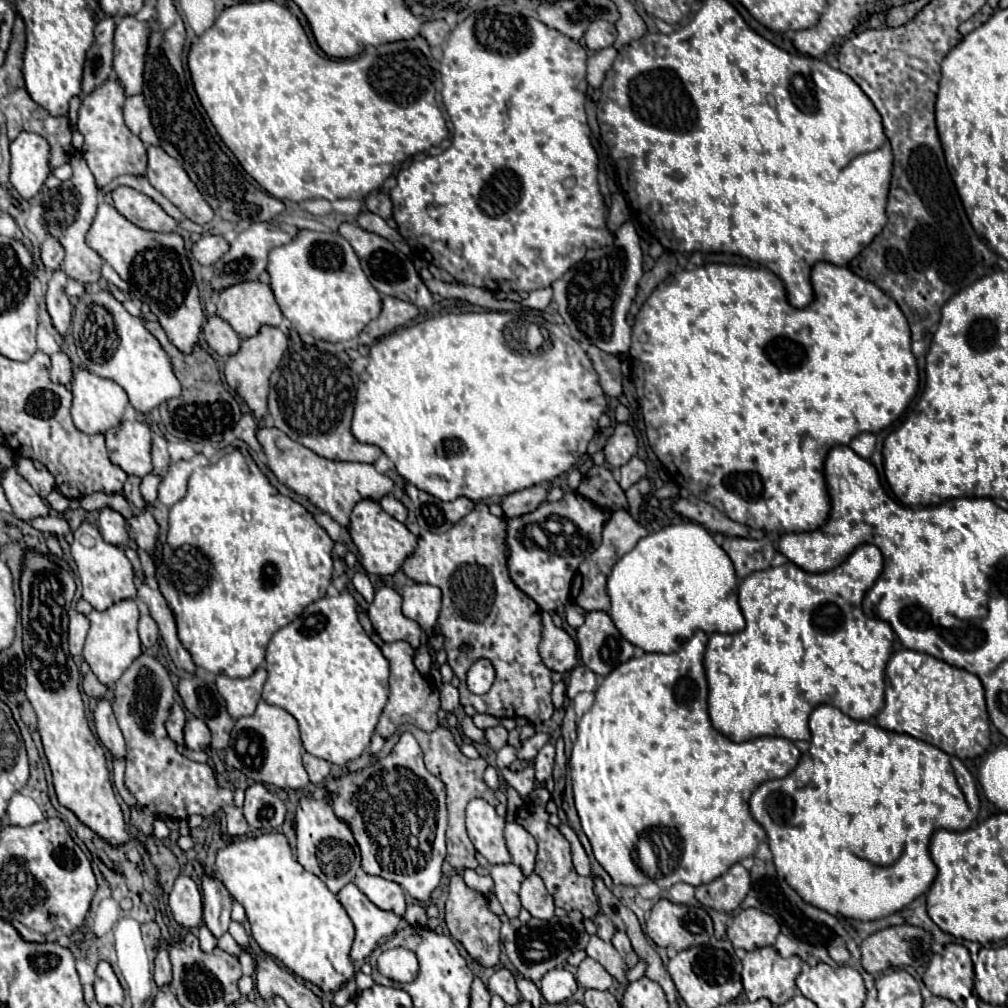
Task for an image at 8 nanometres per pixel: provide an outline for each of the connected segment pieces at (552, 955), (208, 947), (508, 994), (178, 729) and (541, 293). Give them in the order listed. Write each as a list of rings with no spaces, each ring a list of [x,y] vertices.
[[[564,917],[564,923],[560,919],[550,919],[550,921],[540,921],[540,919],[530,919],[528,923],[522,923],[520,919],[510,919],[508,923],[502,925],[500,933],[502,945],[506,949],[508,959],[516,967],[516,971],[524,977],[528,977],[534,983],[540,983],[540,979],[556,967],[562,967],[566,959],[572,955],[572,947],[578,943],[578,949],[584,949],[588,943],[588,933],[584,927],[578,923],[574,925],[570,917]]]
[[[206,925],[198,929],[198,939],[200,939],[200,949],[206,953],[210,953],[216,947],[216,939],[214,935],[210,935],[210,931],[206,931]]]
[[[500,969],[496,971],[490,979],[488,979],[488,991],[490,995],[498,995],[502,997],[502,1001],[506,1005],[518,1005],[520,997],[518,997],[518,989],[516,989],[516,983],[514,983],[514,975],[512,971],[508,969]]]
[[[174,703],[172,709],[170,709],[170,717],[166,721],[166,731],[168,731],[168,735],[170,735],[172,741],[182,743],[182,727],[184,727],[184,723],[186,723],[184,709]]]
[[[536,289],[530,293],[526,301],[521,301],[521,307],[530,307],[530,309],[546,309],[552,299],[552,289]]]

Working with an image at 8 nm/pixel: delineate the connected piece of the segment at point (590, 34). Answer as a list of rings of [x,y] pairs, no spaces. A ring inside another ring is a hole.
[[[596,19],[594,23],[590,23],[590,27],[584,35],[584,43],[592,51],[610,47],[614,43],[614,39],[616,39],[616,27],[604,19]]]

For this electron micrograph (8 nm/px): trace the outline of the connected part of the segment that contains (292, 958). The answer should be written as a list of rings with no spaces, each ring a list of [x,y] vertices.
[[[282,833],[246,837],[226,845],[218,851],[216,873],[246,909],[252,937],[262,951],[322,991],[338,991],[354,977],[350,961],[354,925],[326,885],[296,861]]]

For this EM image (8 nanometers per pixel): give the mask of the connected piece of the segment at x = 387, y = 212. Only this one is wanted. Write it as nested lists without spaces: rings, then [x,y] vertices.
[[[372,191],[370,195],[364,197],[364,205],[368,211],[380,215],[382,219],[388,219],[392,215],[392,203],[390,203],[390,197],[382,191]]]

